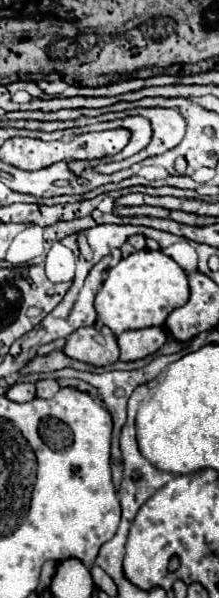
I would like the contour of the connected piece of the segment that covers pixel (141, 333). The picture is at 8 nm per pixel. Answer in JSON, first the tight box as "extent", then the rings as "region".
{"extent":[117,326,167,362],"region":[[[161,326],[127,330],[119,334],[117,340],[119,340],[119,350],[121,350],[121,360],[131,362],[131,360],[139,360],[157,352],[167,340],[167,330]]]}

